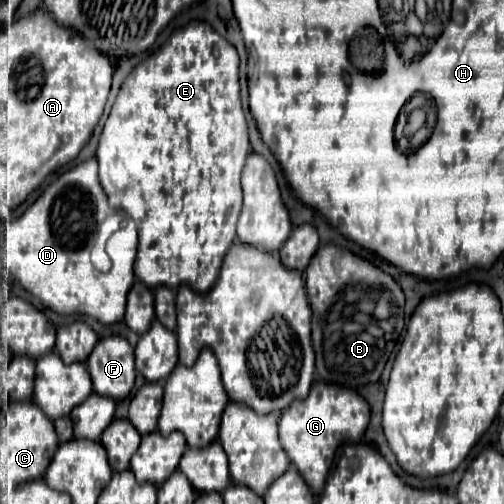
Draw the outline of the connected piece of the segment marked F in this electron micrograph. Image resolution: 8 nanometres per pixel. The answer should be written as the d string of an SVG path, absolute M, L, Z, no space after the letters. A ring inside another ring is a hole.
M106 337L98 341L86 367L92 375L96 395L122 401L134 387L134 349L124 337Z

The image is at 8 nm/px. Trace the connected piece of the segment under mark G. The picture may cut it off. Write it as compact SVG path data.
M314 383L306 399L296 399L280 415L280 443L292 465L298 469L314 495L322 493L328 469L334 461L336 449L346 443L360 443L370 421L370 407L356 391L334 387L328 383Z

